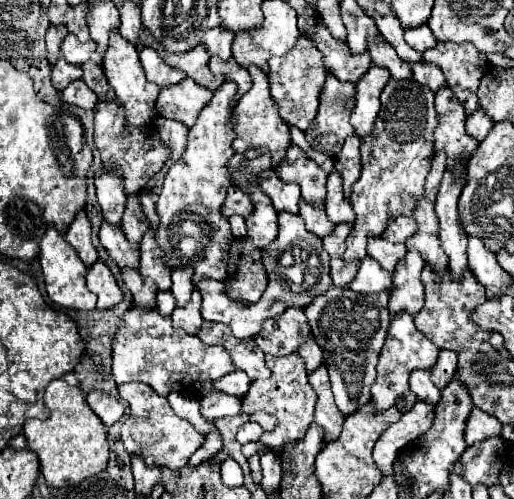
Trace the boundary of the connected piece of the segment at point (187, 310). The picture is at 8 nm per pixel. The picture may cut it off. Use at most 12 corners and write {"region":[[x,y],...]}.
{"region":[[194,289],[186,307],[176,307],[172,325],[198,333],[200,293]]}

